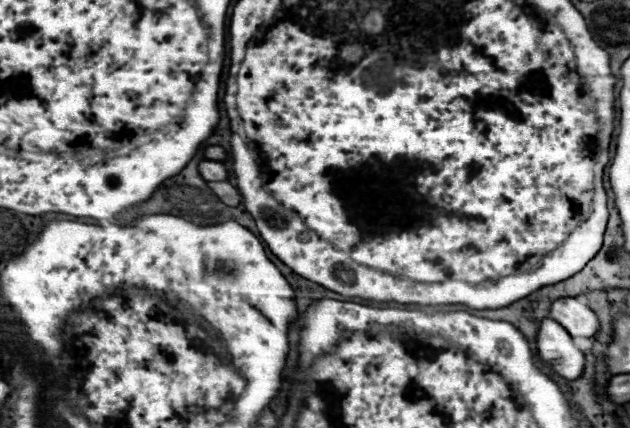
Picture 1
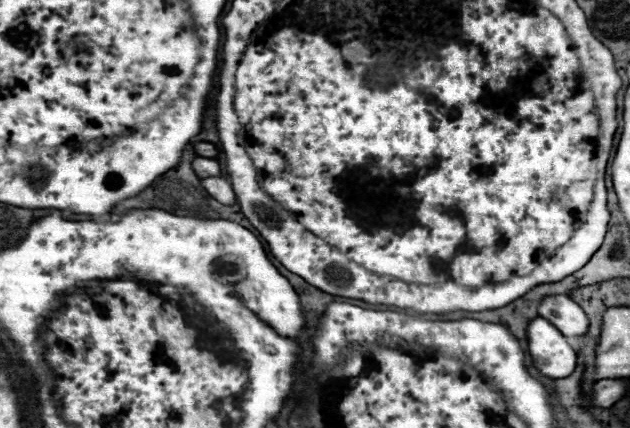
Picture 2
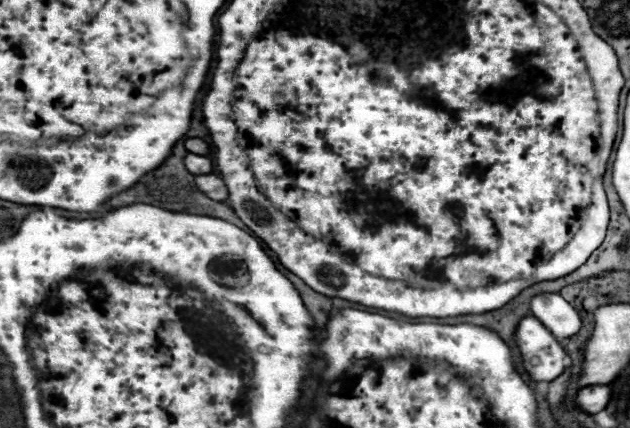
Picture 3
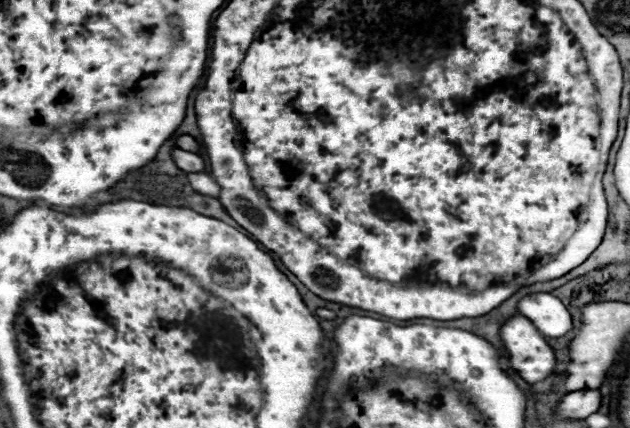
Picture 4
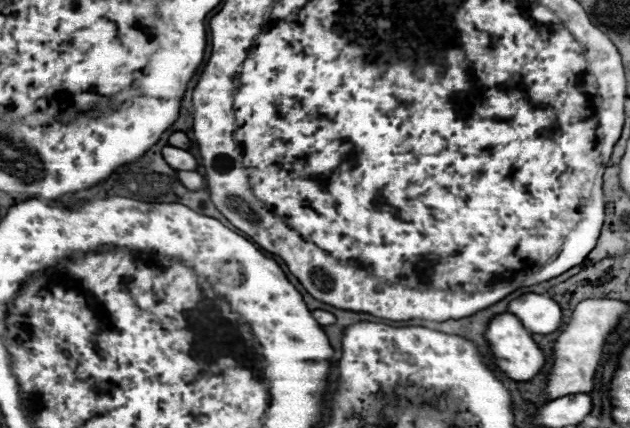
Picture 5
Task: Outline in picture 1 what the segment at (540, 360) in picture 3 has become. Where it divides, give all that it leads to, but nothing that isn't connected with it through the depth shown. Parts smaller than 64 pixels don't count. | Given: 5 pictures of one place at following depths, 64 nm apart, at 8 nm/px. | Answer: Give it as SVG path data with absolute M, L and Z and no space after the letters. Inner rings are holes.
M550 318L544 320L538 330L538 354L556 374L568 380L580 378L586 366L584 352L578 350L572 342L572 336Z

